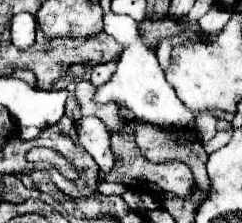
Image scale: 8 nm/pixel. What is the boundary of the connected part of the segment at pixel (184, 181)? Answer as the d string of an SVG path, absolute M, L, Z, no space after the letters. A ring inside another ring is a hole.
M131 124L123 126L119 132L115 132L111 136L111 146L113 146L113 154L115 154L115 166L111 170L111 174L103 176L103 180L107 182L121 182L129 188L133 188L135 192L171 192L171 194L177 194L179 198L187 198L193 188L195 188L195 180L193 180L193 174L191 170L180 161L167 161L163 164L155 164L155 162L149 162L139 146L135 144L135 136L133 136L135 130L131 130Z

